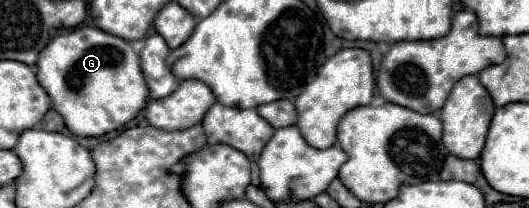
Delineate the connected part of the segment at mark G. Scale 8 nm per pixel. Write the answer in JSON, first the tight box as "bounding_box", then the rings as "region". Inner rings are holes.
{"bounding_box":[36,26,148,136],"region":[[[94,26],[56,36],[40,52],[36,70],[38,82],[52,98],[52,108],[64,118],[74,136],[102,136],[118,130],[146,106],[148,86],[140,70],[140,56],[128,40]]]}

